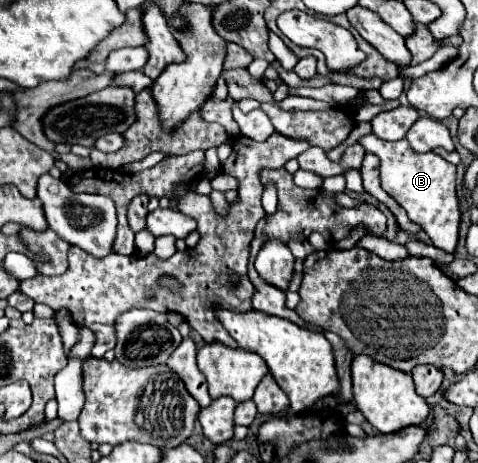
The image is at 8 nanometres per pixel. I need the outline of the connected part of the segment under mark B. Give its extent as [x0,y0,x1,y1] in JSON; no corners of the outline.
[360,133,462,253]

